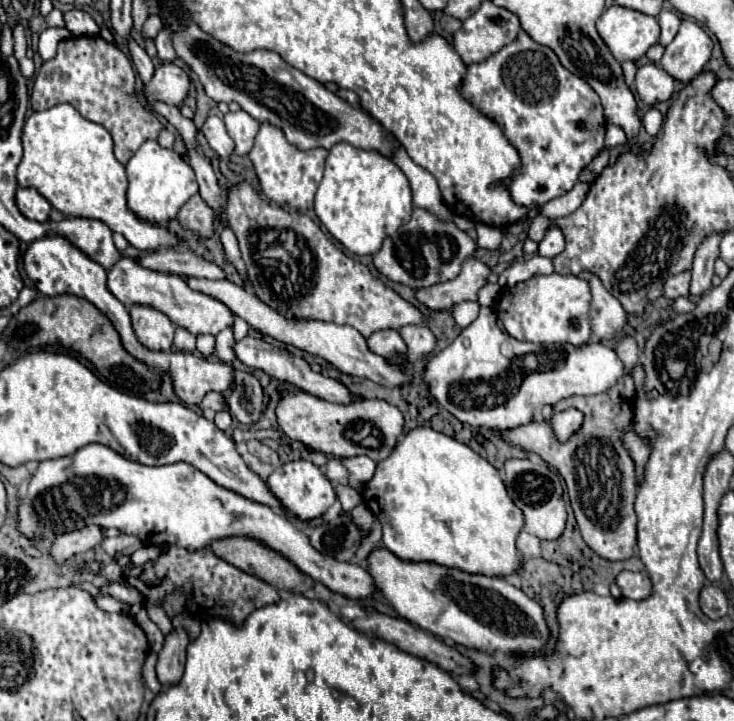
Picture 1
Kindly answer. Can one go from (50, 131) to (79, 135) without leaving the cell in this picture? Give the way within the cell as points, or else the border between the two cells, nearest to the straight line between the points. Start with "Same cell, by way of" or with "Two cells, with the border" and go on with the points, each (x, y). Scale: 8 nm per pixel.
Same cell, by way of (55, 136)

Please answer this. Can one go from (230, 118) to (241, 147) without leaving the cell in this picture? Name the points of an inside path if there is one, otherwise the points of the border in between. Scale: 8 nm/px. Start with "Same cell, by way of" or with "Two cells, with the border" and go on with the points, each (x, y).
Same cell, by way of (236, 133)

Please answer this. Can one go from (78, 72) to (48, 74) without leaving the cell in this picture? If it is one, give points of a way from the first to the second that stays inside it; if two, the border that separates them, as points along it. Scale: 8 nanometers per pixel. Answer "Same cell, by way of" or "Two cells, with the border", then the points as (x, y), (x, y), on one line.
Same cell, by way of (61, 62)

